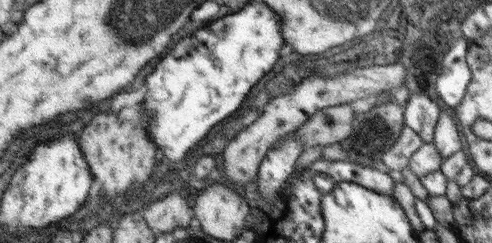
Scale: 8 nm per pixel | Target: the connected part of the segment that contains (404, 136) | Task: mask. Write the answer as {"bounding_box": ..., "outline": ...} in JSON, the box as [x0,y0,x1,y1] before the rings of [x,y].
{"bounding_box":[379,125,424,171],"outline":[[[403,125],[394,144],[379,158],[390,170],[400,171],[408,166],[410,158],[424,144],[420,135]]]}

